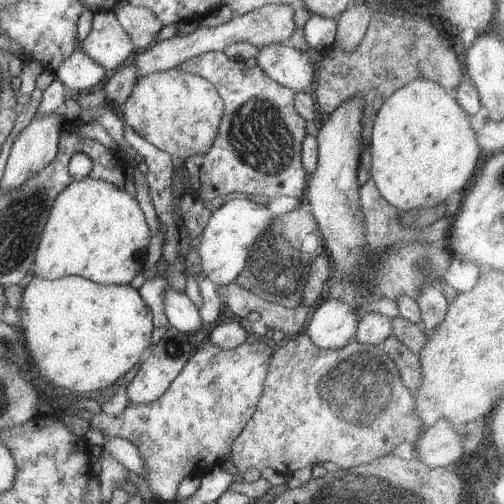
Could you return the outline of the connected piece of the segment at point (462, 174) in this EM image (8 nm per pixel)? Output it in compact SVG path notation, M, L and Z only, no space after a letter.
M415 79L410 81L404 87L401 87L397 92L394 92L378 110L374 116L372 135L370 136L370 150L372 150L372 170L370 170L371 180L376 183L376 189L379 194L391 206L394 206L398 211L406 213L415 209L428 209L437 206L440 202L448 201L448 198L454 194L461 194L468 182L473 178L474 168L478 156L482 154L475 138L475 132L468 120L468 114L457 104L454 91L448 92L441 88L438 84L432 83L430 80Z

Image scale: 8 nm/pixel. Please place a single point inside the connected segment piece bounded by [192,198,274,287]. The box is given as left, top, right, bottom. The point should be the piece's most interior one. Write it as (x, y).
(225, 246)

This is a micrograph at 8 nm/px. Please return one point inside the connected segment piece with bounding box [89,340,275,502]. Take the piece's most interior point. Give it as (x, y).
(187, 431)

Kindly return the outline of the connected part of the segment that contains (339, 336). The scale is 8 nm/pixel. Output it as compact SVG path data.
M324 299L312 310L304 333L317 348L343 348L356 333L357 312L355 305Z

